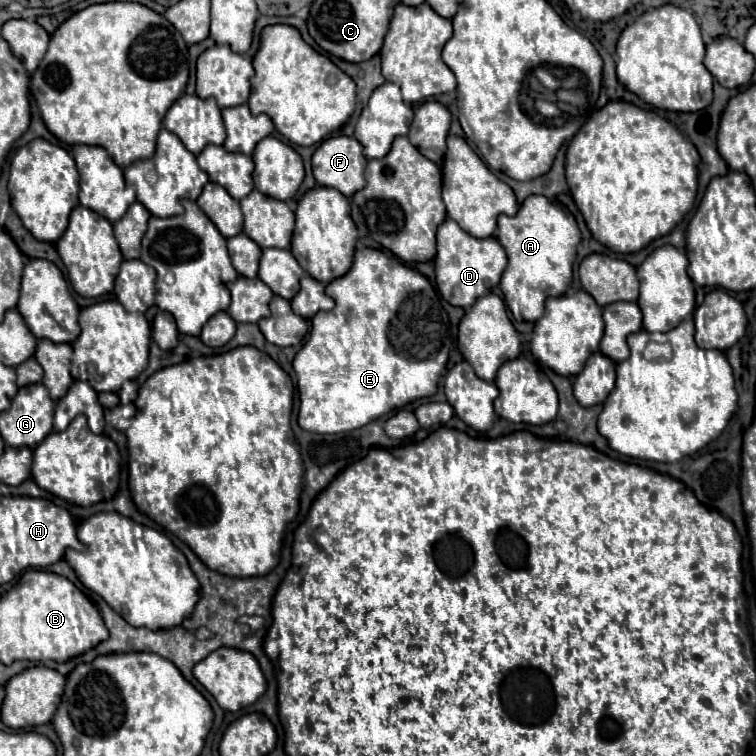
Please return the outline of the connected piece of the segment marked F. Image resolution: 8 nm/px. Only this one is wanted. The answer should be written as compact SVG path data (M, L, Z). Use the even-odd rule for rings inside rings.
M336 136L324 140L312 156L312 168L320 186L336 188L346 198L366 186L366 158L362 154L362 144L354 138Z

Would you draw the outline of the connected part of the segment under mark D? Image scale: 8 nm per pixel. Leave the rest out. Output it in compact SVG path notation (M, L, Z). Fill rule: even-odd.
M450 218L444 224L440 224L436 238L438 238L438 254L434 258L436 286L444 300L448 300L452 306L470 308L476 302L476 298L488 294L492 288L498 286L508 258L496 238L474 238L466 234Z

